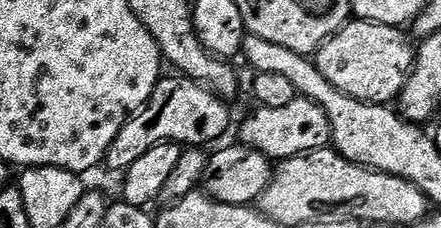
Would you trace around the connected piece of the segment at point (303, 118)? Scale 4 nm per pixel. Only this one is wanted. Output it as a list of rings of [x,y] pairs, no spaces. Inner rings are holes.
[[[299,97],[283,108],[257,107],[254,112],[254,115],[247,116],[241,123],[240,142],[251,149],[262,151],[271,161],[290,159],[330,146],[331,125],[327,121],[327,113],[315,105],[315,101]]]

